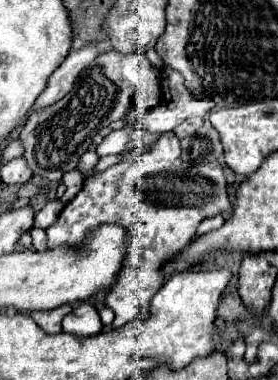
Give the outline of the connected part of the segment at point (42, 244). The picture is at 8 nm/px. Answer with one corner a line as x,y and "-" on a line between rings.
31,229
31,237
33,237
33,247
37,249
37,251
45,251
47,249
47,235
45,235
45,231
43,229

